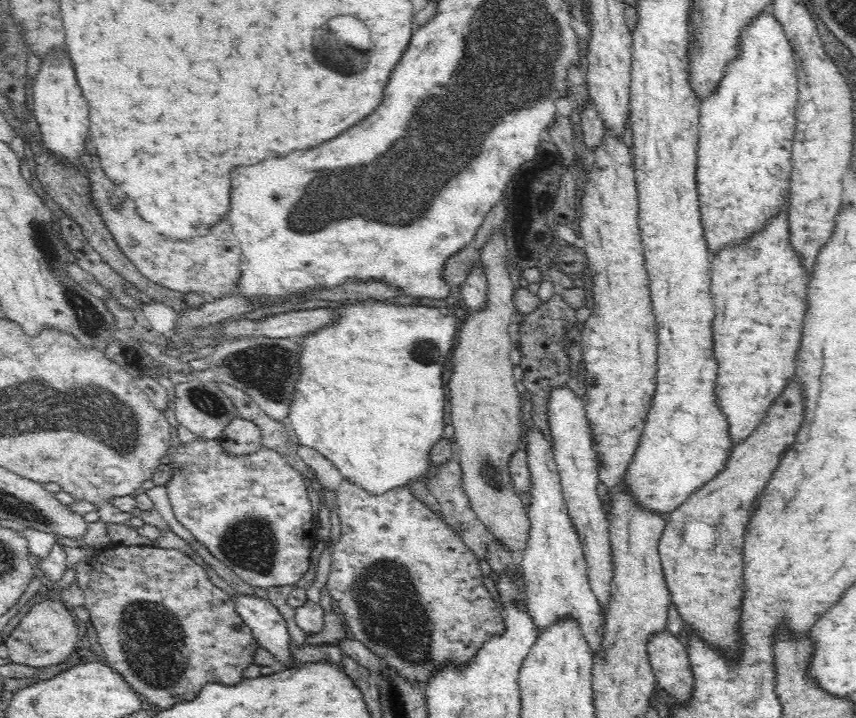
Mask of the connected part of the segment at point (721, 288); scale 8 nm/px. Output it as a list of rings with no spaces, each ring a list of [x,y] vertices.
[[[786,214],[758,238],[750,238],[748,246],[734,248],[714,260],[710,292],[715,306],[711,330],[714,333],[714,355],[718,365],[716,401],[729,424],[732,446],[746,440],[762,424],[768,408],[795,376],[794,352],[802,340],[802,296],[806,296],[806,272],[802,270],[790,246]]]

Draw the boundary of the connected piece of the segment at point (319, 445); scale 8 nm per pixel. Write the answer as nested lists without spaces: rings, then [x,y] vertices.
[[[370,299],[368,302],[348,302],[348,304],[342,304],[342,306],[336,308],[336,318],[330,324],[326,324],[320,330],[295,338],[298,345],[302,348],[299,356],[300,376],[298,376],[295,384],[289,413],[287,414],[287,422],[290,424],[290,429],[299,437],[302,445],[309,446],[332,460],[334,465],[340,469],[340,472],[346,478],[350,478],[349,482],[354,482],[355,486],[363,488],[369,494],[383,495],[385,492],[400,487],[412,486],[412,483],[416,482],[417,478],[426,473],[428,466],[432,466],[429,460],[429,452],[442,439],[442,434],[444,434],[444,426],[447,425],[444,423],[446,394],[444,393],[442,376],[444,376],[444,362],[452,356],[452,352],[446,358],[444,356],[440,358],[436,346],[430,344],[430,342],[424,342],[422,346],[418,346],[418,354],[414,350],[416,342],[420,340],[420,332],[426,334],[426,330],[428,330],[426,324],[432,324],[432,316],[434,316],[434,320],[438,320],[436,307],[426,308],[425,305],[400,305],[400,303],[394,303],[390,300],[379,301],[376,299]]]

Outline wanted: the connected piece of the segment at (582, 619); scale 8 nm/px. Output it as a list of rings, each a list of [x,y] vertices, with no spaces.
[[[540,430],[527,432],[524,437],[532,481],[528,493],[532,496],[532,506],[527,514],[528,522],[532,522],[532,530],[528,530],[528,550],[522,560],[522,568],[528,582],[526,610],[538,631],[557,623],[560,618],[576,618],[582,624],[588,645],[600,654],[603,639],[600,632],[604,631],[605,616],[602,615],[601,601],[591,590],[584,551],[571,524],[570,515],[567,514],[558,463],[554,458],[554,443]]]

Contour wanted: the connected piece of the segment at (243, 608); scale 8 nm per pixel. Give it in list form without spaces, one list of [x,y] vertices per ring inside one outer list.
[[[238,594],[233,596],[235,610],[243,623],[251,629],[258,646],[268,649],[286,666],[295,666],[291,660],[290,630],[282,612],[270,603],[270,599],[260,596]]]

